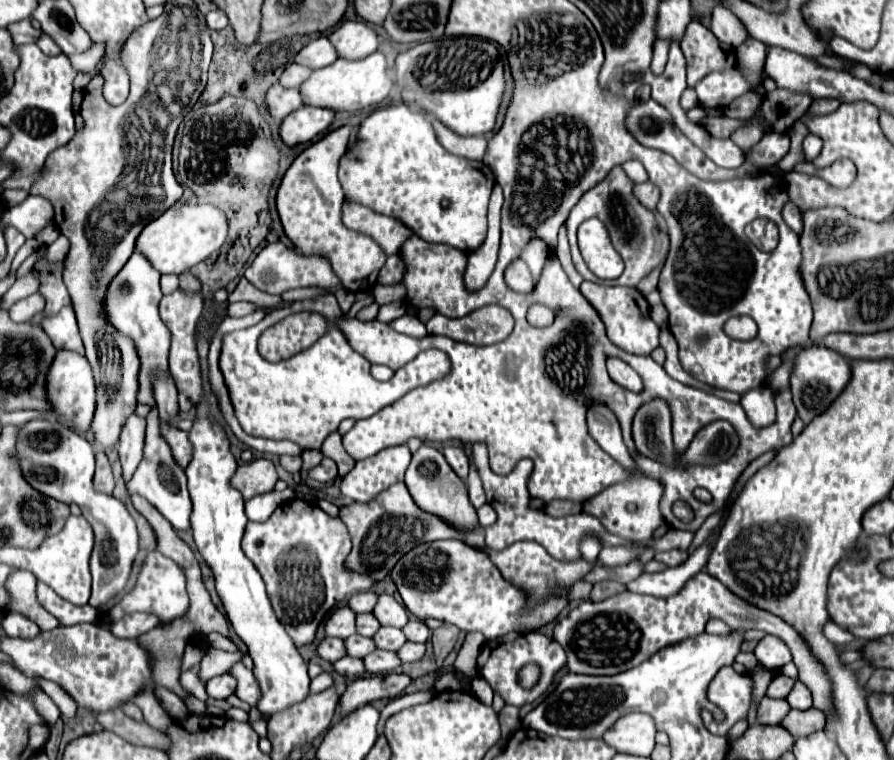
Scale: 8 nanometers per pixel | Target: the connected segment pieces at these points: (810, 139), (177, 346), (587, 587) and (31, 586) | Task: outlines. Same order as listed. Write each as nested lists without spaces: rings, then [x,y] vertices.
[[[807,135],[805,139],[803,139],[803,151],[805,151],[805,157],[809,159],[809,161],[813,161],[817,155],[819,155],[819,151],[821,151],[821,139],[817,137],[817,135]]]
[[[181,287],[161,299],[159,305],[161,319],[171,331],[171,349],[169,349],[169,371],[175,379],[175,385],[179,389],[179,409],[189,411],[203,393],[201,387],[201,369],[199,369],[199,357],[197,357],[197,347],[195,347],[195,325],[201,317],[203,311],[203,293],[199,291],[183,291]]]
[[[577,581],[575,585],[573,585],[573,591],[571,591],[571,599],[573,601],[585,601],[587,597],[589,597],[589,591],[591,591],[591,583],[587,583],[587,581]]]
[[[31,573],[29,575],[11,575],[7,579],[7,591],[11,593],[13,603],[7,609],[23,613],[31,621],[35,621],[43,631],[45,629],[55,629],[59,625],[59,621],[37,603],[35,583],[37,583],[37,579]]]

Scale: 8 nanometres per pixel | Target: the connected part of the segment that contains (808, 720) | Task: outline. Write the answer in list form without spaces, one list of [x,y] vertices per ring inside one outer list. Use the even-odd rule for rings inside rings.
[[[791,709],[789,715],[781,721],[781,725],[795,737],[813,735],[815,731],[821,731],[825,727],[825,713],[819,709],[807,709],[807,711]]]

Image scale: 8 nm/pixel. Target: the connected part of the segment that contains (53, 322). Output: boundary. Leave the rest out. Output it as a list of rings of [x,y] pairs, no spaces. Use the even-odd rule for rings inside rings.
[[[63,307],[57,315],[49,315],[41,321],[41,327],[51,337],[57,349],[71,349],[83,355],[83,343],[79,337],[73,307]]]

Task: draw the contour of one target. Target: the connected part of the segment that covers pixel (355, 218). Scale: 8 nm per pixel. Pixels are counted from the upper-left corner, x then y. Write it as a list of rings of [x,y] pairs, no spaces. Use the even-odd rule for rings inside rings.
[[[345,199],[343,203],[343,225],[371,235],[387,255],[399,251],[401,245],[413,235],[413,231],[399,219],[381,215],[361,203],[353,203],[351,199]]]

